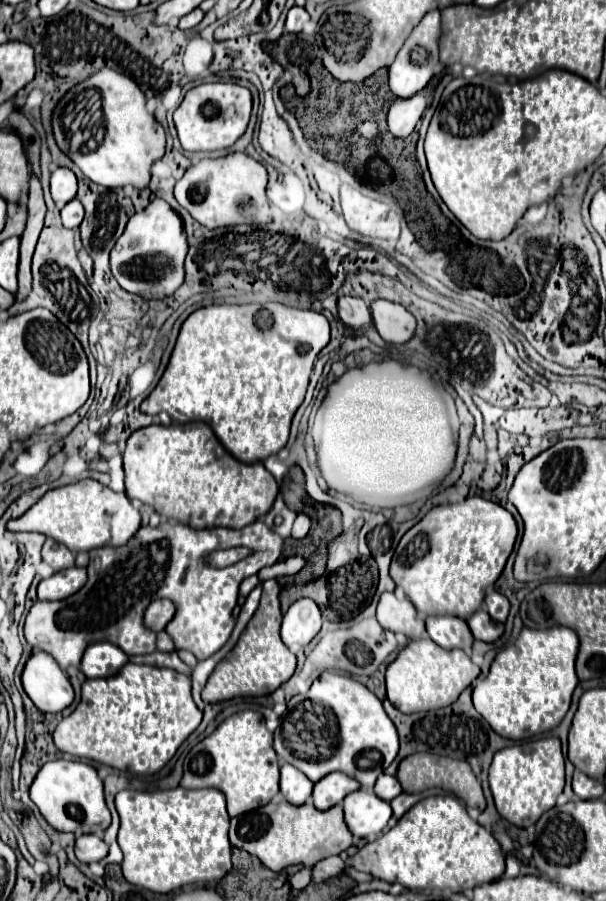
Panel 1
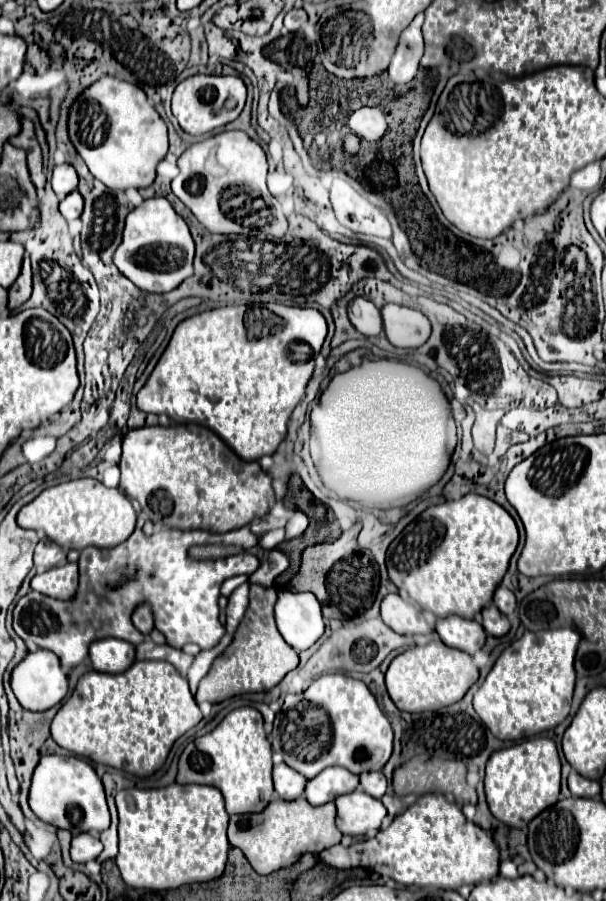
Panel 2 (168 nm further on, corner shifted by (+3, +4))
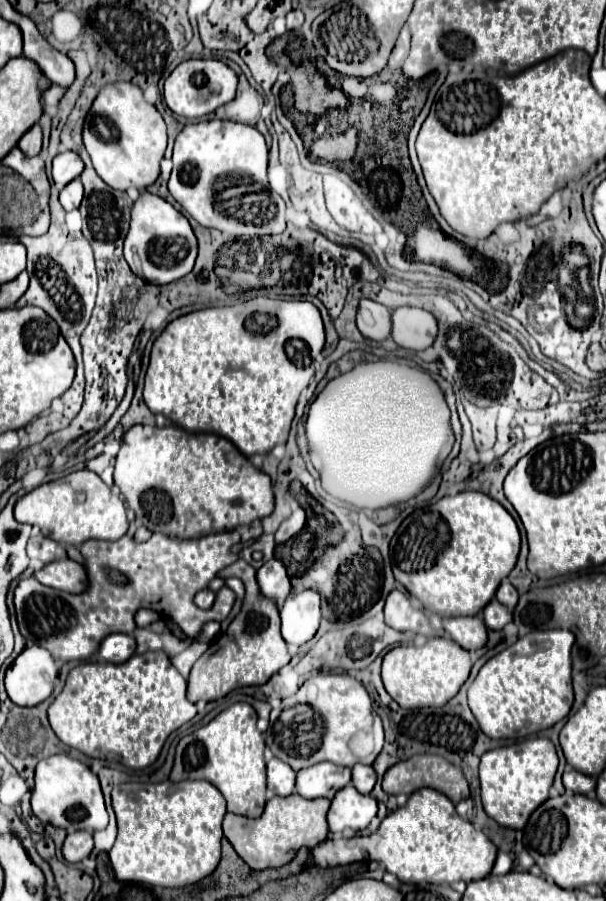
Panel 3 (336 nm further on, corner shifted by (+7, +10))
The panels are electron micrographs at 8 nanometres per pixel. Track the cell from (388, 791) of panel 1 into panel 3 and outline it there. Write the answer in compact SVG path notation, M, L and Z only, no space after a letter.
M357 763L357 765L353 765L351 771L353 771L353 779L351 779L353 787L355 787L359 793L371 793L371 789L373 789L373 785L375 785L375 781L377 781L377 775L375 775L373 767Z

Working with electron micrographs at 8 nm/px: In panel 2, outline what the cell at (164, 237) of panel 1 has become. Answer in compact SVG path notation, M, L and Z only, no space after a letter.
M153 197L127 215L123 239L113 255L113 263L141 291L167 293L193 275L193 253L195 245L187 223L165 197Z

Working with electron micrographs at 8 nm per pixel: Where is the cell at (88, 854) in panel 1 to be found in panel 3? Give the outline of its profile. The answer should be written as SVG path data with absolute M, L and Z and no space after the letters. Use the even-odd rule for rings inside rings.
M51 755L35 769L35 789L31 797L33 813L49 825L65 829L69 835L63 843L63 857L69 863L83 861L93 849L93 831L105 829L109 815L103 803L103 793L97 775L81 761L67 755ZM85 829L85 831L79 831Z

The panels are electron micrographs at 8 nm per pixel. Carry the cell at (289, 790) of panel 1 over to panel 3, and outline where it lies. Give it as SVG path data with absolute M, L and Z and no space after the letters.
M279 759L267 761L267 789L273 795L287 797L295 791L295 771Z

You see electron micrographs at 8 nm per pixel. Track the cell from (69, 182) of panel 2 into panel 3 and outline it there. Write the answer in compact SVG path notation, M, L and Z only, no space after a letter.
M65 151L65 153L59 153L55 159L53 159L53 181L59 189L63 189L69 181L73 181L75 177L81 175L83 171L83 161L77 153L73 151Z

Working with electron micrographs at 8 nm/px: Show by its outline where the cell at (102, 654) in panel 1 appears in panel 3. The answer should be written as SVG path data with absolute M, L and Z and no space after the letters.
M113 633L103 639L99 655L109 663L125 663L135 653L135 639L125 633Z

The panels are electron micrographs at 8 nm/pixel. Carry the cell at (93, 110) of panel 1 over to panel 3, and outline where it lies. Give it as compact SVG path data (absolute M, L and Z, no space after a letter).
M133 83L105 85L83 127L83 143L91 155L99 177L113 189L127 191L129 187L145 189L153 185L161 173L159 163L167 147L167 125L161 113L145 101L143 91Z

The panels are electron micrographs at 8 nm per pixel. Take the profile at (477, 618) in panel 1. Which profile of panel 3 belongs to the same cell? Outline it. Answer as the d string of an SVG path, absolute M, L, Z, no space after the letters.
M493 599L485 609L483 609L483 621L489 629L503 629L509 621L513 621L513 611L501 605L497 599Z

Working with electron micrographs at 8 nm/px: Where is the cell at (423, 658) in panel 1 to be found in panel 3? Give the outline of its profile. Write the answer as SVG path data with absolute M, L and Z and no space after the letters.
M431 637L425 645L401 645L391 649L383 657L383 685L387 693L403 709L420 709L424 707L441 707L451 697L457 695L459 687L465 683L471 671L469 651L457 647L453 639Z

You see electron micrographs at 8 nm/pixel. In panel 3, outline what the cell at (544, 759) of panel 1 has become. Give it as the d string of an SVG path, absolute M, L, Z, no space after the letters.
M529 737L521 743L487 751L479 763L481 799L485 813L503 827L523 829L531 813L543 801L547 801L557 765L559 761L555 745L545 737Z

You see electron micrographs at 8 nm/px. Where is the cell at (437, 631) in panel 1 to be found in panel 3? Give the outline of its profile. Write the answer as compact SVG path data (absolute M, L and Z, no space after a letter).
M449 617L443 627L463 649L481 649L487 643L487 627L481 617Z

